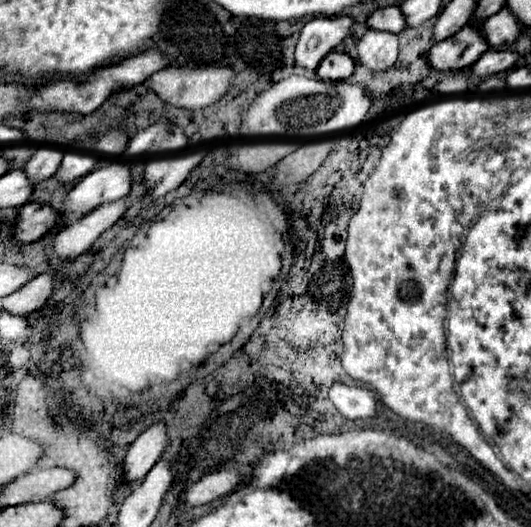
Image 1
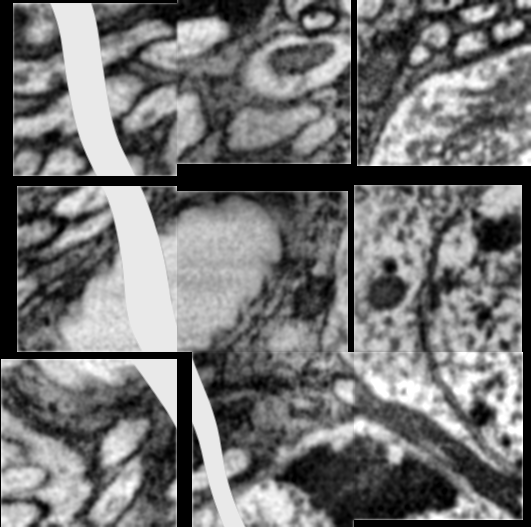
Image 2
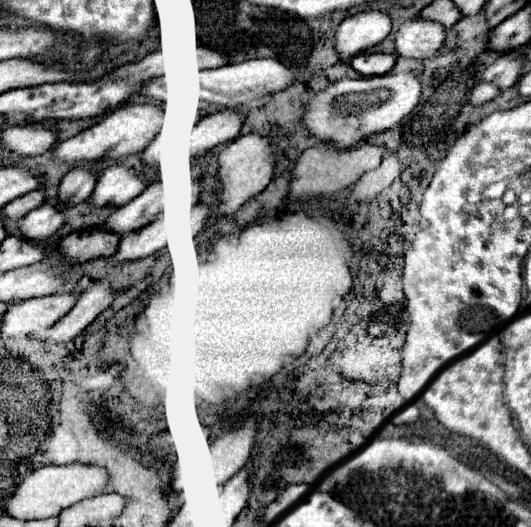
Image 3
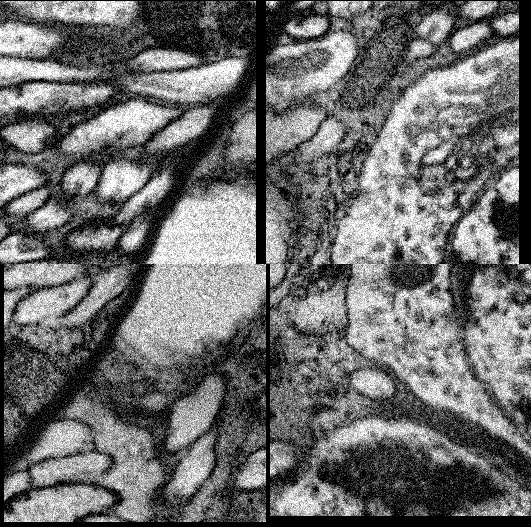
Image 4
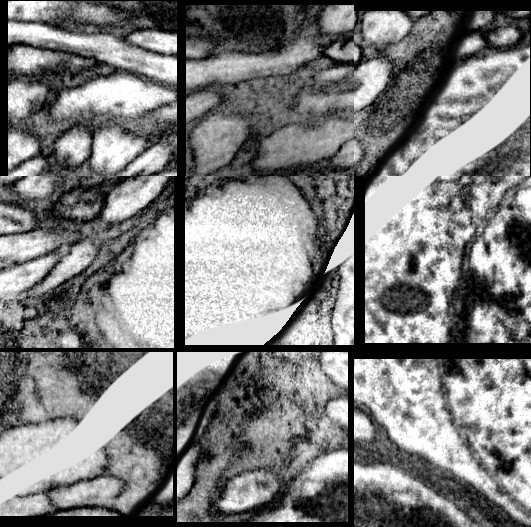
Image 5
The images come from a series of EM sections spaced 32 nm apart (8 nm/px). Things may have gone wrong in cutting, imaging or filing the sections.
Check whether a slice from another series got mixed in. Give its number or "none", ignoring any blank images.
none

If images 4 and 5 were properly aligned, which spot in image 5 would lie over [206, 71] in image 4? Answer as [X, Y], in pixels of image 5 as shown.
[205, 63]

